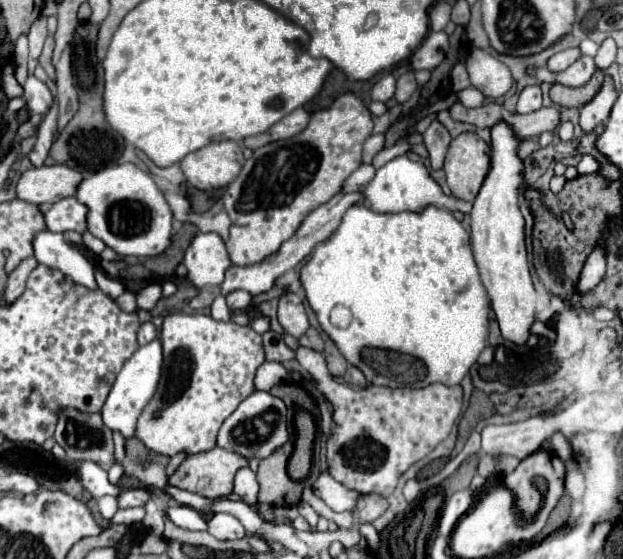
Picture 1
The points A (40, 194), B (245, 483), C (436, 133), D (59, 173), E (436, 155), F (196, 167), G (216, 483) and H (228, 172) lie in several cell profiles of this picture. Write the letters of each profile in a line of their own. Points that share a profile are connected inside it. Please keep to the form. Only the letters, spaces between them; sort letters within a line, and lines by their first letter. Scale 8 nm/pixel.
A D
B
C E
F H
G

